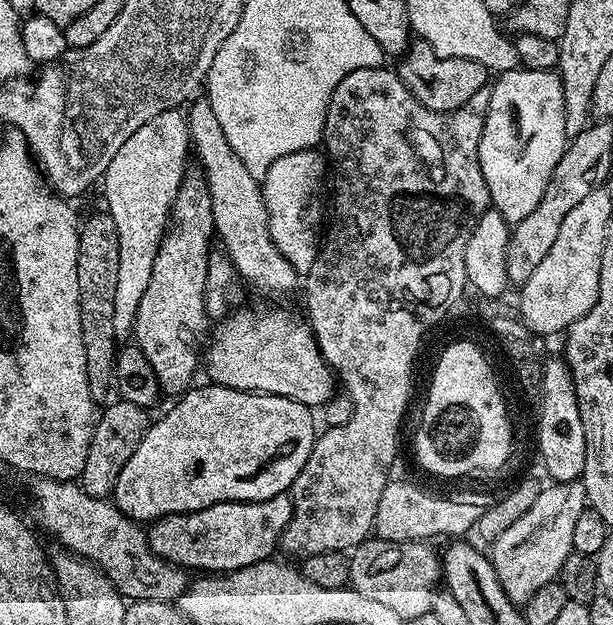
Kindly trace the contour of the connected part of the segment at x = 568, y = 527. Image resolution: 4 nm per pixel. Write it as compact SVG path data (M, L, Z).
M553 483L538 494L534 506L506 530L497 540L491 541L490 559L498 574L502 590L520 606L527 602L542 586L553 583L560 575L560 567L572 551L574 521L586 507L583 483Z

